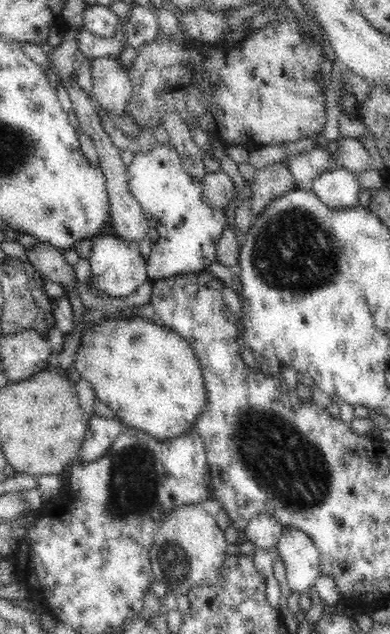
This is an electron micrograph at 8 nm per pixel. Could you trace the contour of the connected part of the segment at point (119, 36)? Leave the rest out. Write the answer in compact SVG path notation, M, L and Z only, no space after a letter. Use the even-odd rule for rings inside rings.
M117 26L109 37L91 35L85 28L76 28L81 57L119 59L119 55L128 47L128 32L124 26Z

